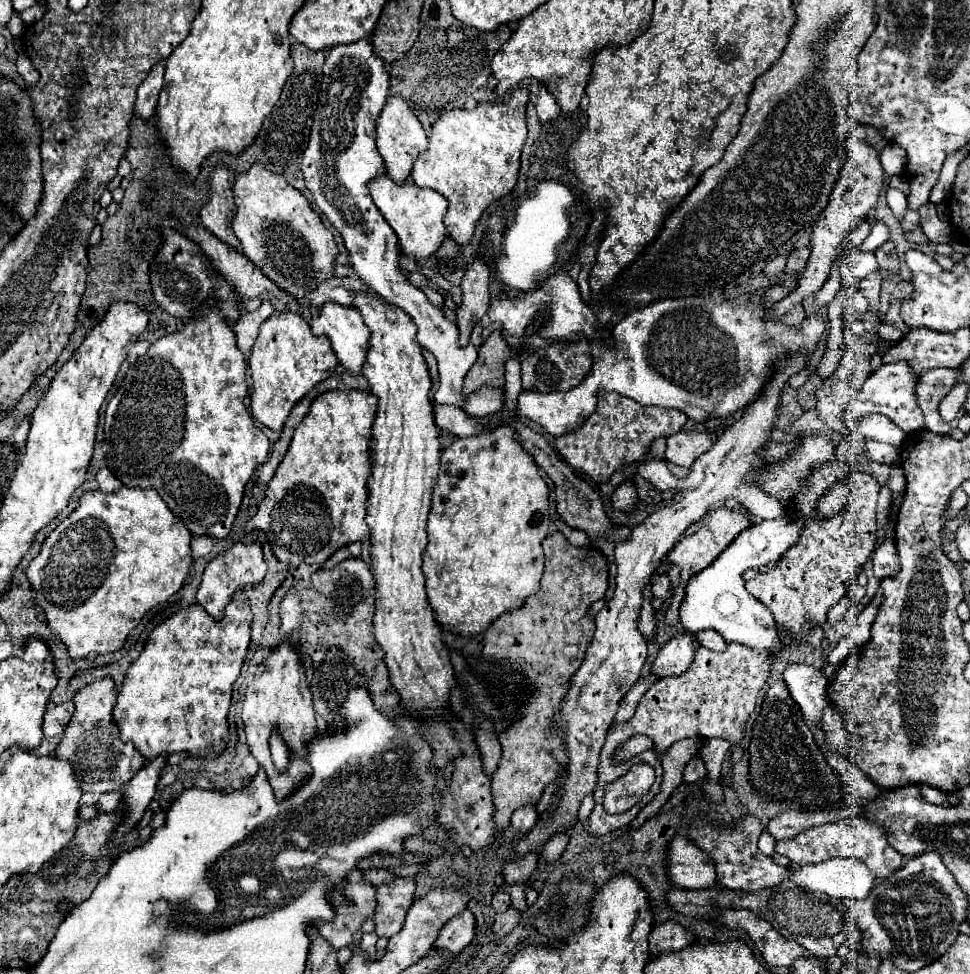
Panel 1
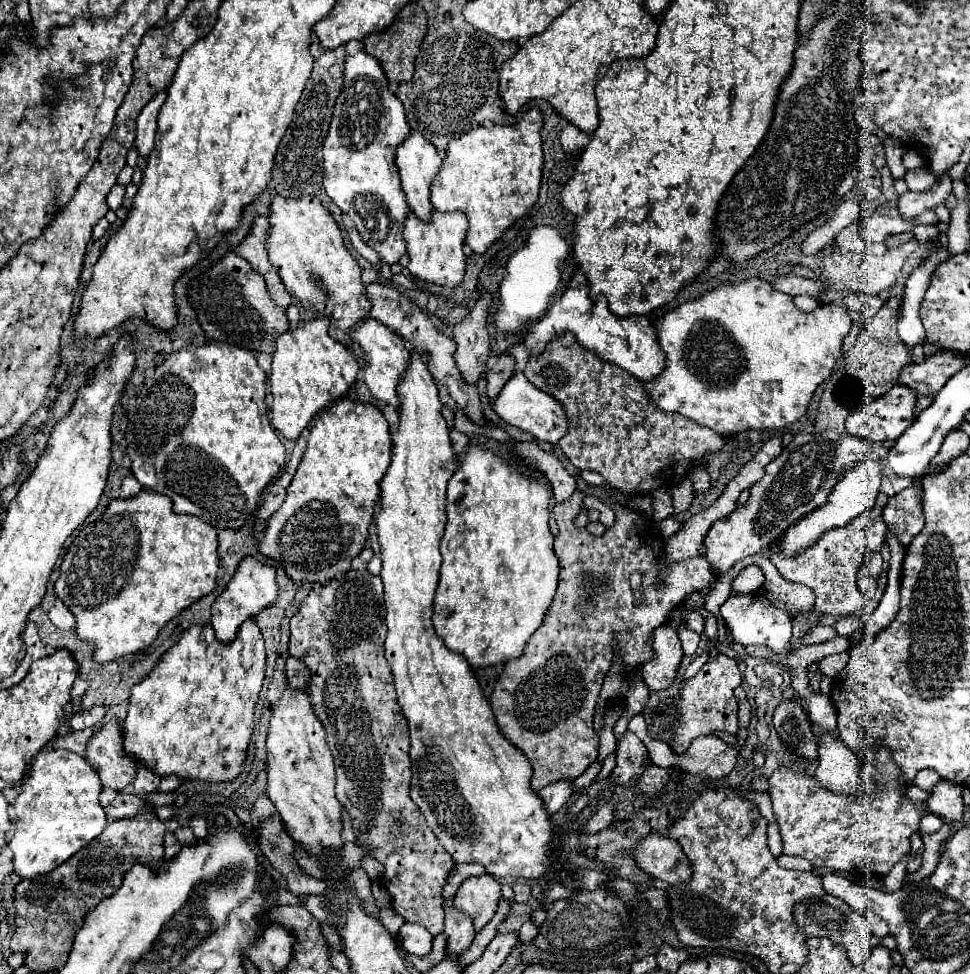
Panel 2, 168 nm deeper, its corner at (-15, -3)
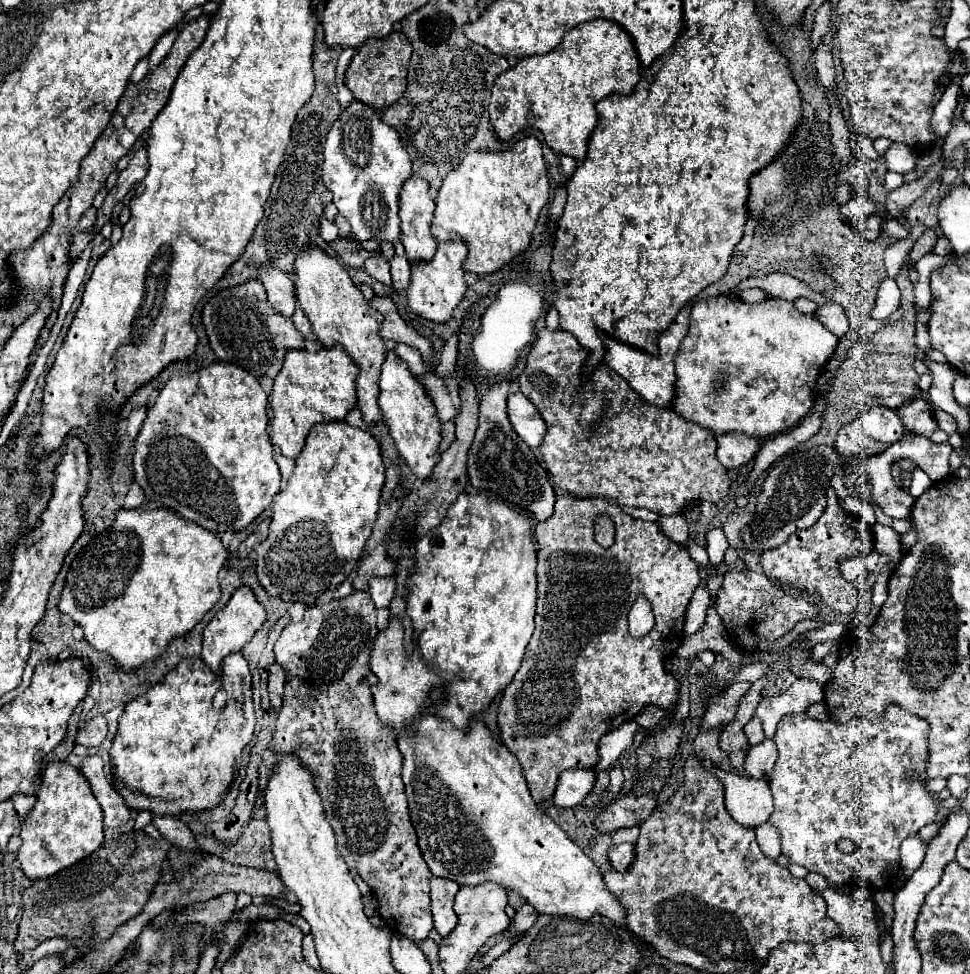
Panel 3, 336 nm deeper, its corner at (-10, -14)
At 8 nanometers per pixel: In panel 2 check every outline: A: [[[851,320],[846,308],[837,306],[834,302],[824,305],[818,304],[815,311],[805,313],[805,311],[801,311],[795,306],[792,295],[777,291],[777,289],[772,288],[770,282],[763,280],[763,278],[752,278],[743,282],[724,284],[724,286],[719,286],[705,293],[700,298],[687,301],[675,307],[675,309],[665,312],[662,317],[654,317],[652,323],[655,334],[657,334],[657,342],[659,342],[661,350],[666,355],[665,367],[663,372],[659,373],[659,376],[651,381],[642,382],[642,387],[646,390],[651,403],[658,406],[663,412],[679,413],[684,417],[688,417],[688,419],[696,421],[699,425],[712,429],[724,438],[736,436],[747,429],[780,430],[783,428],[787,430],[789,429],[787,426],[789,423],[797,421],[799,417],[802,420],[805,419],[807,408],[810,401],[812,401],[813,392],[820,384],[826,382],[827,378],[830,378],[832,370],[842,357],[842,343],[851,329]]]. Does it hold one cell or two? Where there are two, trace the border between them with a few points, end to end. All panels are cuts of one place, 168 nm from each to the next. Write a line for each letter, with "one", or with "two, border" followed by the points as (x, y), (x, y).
A: one

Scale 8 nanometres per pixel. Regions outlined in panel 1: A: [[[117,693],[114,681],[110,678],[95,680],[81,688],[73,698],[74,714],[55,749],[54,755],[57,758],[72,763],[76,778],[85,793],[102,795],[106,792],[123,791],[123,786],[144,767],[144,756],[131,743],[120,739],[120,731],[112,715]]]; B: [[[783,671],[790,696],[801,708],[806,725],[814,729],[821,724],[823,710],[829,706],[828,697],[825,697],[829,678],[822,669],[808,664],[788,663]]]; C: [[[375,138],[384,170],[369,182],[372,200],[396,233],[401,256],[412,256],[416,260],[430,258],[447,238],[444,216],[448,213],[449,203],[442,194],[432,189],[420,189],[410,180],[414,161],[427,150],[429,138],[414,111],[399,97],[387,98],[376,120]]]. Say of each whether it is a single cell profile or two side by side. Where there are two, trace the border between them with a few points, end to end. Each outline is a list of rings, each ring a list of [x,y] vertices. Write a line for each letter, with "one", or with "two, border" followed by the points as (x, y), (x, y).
A: one
B: one
C: two, border (385, 170), (385, 173), (398, 183), (409, 180)

